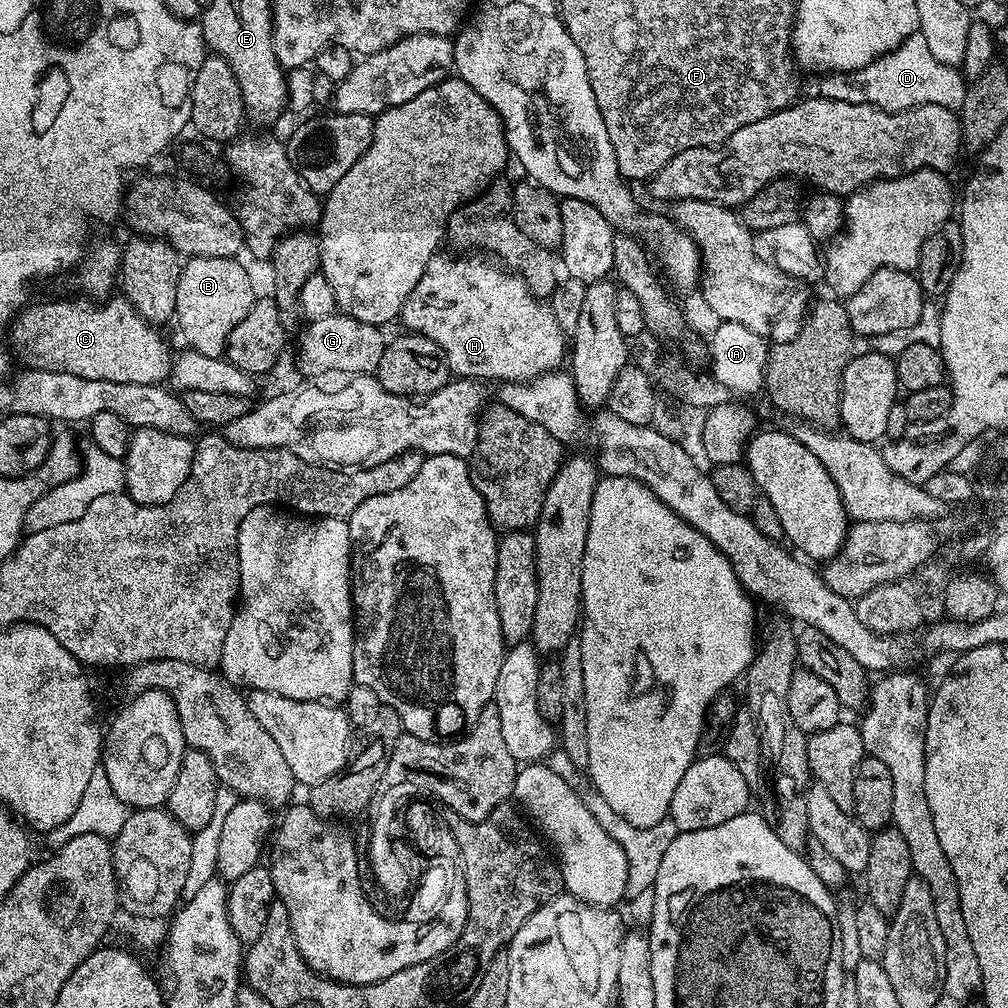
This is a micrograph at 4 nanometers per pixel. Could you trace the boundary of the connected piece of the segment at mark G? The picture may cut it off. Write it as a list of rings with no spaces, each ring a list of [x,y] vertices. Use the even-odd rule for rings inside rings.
[[[337,314],[318,318],[307,325],[300,340],[300,368],[305,377],[320,378],[327,372],[348,372],[347,374],[375,373],[378,362],[382,362],[386,336],[374,324],[358,322],[354,318]]]

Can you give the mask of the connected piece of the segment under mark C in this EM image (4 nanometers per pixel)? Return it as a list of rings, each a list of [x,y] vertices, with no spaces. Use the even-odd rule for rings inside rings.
[[[116,294],[99,302],[88,298],[80,300],[52,300],[49,304],[29,303],[13,319],[11,347],[25,360],[28,368],[40,368],[44,372],[78,374],[78,378],[90,378],[102,382],[134,382],[135,384],[164,384],[171,377],[174,348],[164,341],[159,327],[143,320],[134,306],[123,295]]]

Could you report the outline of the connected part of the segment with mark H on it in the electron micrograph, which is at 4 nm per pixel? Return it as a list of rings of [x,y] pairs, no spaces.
[[[437,251],[430,262],[426,262],[422,278],[418,278],[418,286],[410,290],[410,298],[406,298],[399,319],[404,320],[409,333],[438,342],[446,354],[448,370],[453,377],[471,378],[477,382],[529,382],[557,371],[563,360],[565,363],[566,335],[562,326],[558,324],[550,304],[528,289],[523,276],[484,254],[451,256],[444,251]]]

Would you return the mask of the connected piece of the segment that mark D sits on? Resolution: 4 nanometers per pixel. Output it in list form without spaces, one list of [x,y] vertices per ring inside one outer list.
[[[919,31],[906,38],[906,42],[902,42],[894,51],[877,58],[874,63],[856,72],[834,72],[821,80],[824,81],[818,88],[819,95],[834,102],[872,104],[888,112],[901,112],[924,103],[958,110],[964,105],[966,91],[964,76],[953,65],[938,62],[938,58],[930,54],[930,46]]]

